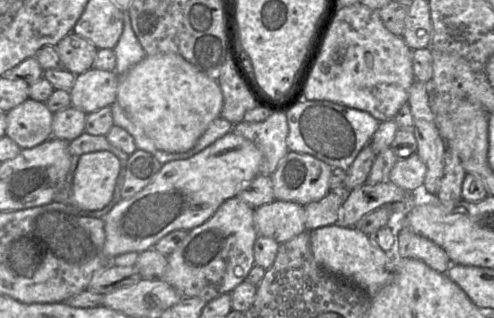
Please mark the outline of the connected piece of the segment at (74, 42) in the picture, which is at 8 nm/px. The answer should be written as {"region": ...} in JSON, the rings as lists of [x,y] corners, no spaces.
{"region":[[[71,32],[56,46],[64,69],[75,75],[93,68],[98,49],[87,39]]]}

